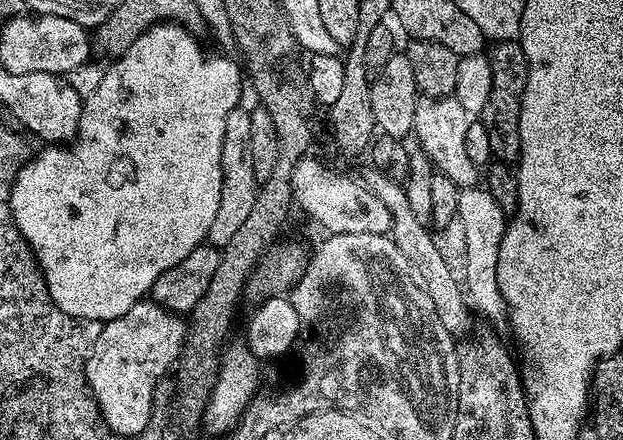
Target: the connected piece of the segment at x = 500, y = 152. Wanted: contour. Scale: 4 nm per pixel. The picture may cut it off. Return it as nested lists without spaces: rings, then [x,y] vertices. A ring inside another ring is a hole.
[[[498,39],[488,48],[487,54],[491,65],[491,95],[483,105],[479,122],[486,127],[492,158],[498,163],[513,165],[521,158],[519,113],[527,85],[527,57],[517,39]]]

